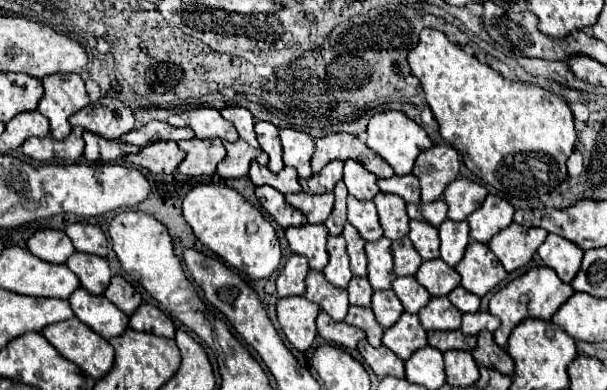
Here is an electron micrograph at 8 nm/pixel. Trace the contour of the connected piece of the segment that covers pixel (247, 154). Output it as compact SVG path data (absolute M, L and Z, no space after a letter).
M238 139L234 143L230 141L224 141L224 147L226 147L226 157L218 163L218 175L224 177L224 179L236 179L236 177L244 177L248 175L248 169L250 169L250 163L254 159L262 166L268 165L268 155L260 149L258 155L258 149L250 147L244 139Z

